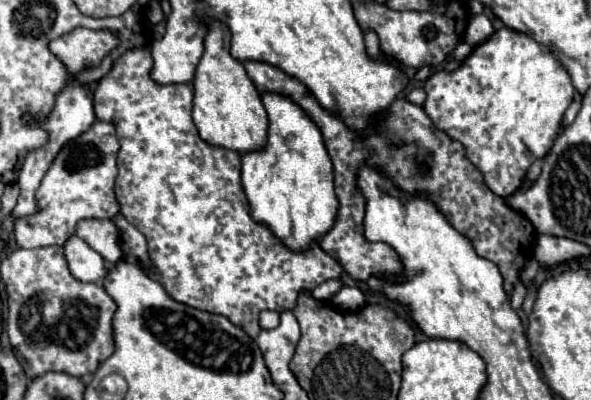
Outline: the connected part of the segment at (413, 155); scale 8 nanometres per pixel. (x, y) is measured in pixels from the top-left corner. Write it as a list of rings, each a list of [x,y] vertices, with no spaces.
[[[246,61],[244,67],[258,91],[288,95],[322,131],[328,155],[334,163],[334,189],[340,205],[332,229],[318,237],[318,245],[334,257],[352,279],[366,281],[368,277],[398,277],[402,273],[402,259],[398,259],[398,253],[386,243],[368,243],[362,233],[366,199],[356,187],[356,179],[358,171],[368,165],[388,177],[400,191],[412,197],[426,195],[438,211],[444,213],[446,221],[470,239],[474,251],[500,269],[504,291],[510,297],[520,273],[534,255],[536,229],[526,215],[512,209],[506,199],[494,195],[486,187],[482,173],[468,161],[462,143],[436,129],[420,105],[412,105],[406,99],[396,99],[388,109],[370,119],[370,127],[364,131],[354,131],[344,123],[338,111],[326,111],[302,81],[288,77],[282,69],[262,61]]]

